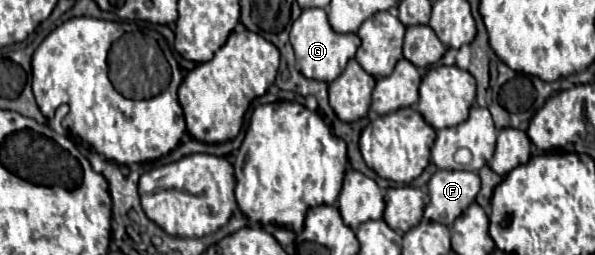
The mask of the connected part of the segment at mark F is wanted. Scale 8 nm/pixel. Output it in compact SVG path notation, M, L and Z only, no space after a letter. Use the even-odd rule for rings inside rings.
M437 171L427 187L431 201L425 207L425 217L449 227L475 201L481 179L473 171Z

